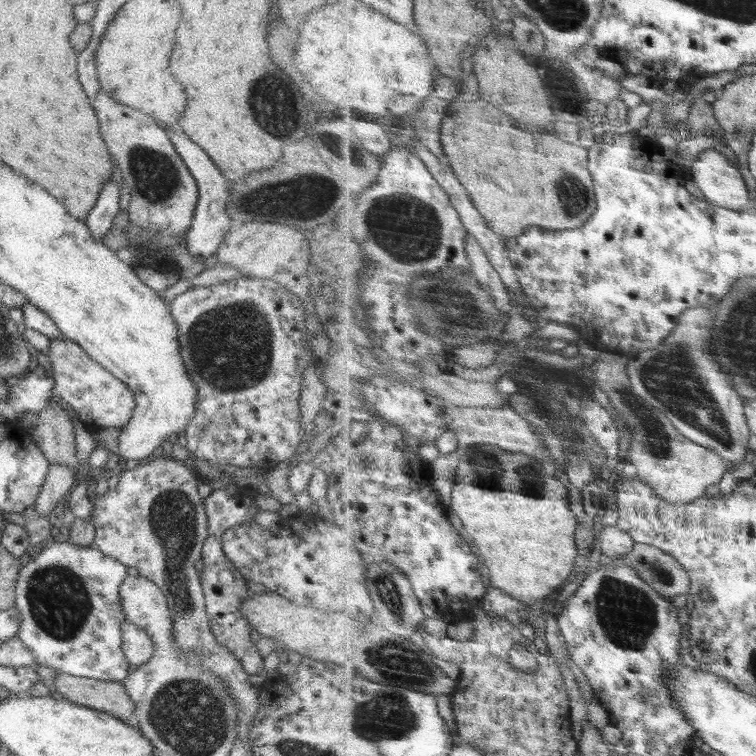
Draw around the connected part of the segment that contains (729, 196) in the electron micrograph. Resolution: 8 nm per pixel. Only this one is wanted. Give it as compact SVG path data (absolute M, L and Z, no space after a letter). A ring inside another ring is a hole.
M708 149L692 166L694 181L706 198L720 206L745 211L753 208L742 172L722 152Z

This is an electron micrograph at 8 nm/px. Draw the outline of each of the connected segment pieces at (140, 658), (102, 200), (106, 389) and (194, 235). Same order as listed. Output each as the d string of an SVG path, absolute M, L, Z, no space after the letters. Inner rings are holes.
M128 620L122 624L121 648L126 661L136 666L147 664L155 653L155 644L150 636L140 626L130 624Z
M111 180L102 186L98 200L92 210L89 211L85 220L91 235L102 243L102 238L114 228L114 218L120 212L120 189L119 186Z
M66 336L62 340L50 340L48 356L53 367L52 394L71 406L80 420L86 424L120 430L128 424L136 408L136 397L124 381L91 359L80 345L66 339Z
M164 126L164 128L166 128L166 133L168 133L174 149L182 157L185 166L197 183L199 198L192 225L186 232L185 242L190 256L196 262L202 263L215 254L220 243L222 243L222 239L224 239L224 235L233 225L230 216L226 212L226 188L229 188L229 181L223 177L223 174L206 152L200 146L196 146L196 143L192 142L186 133L181 129L176 132L174 126Z

